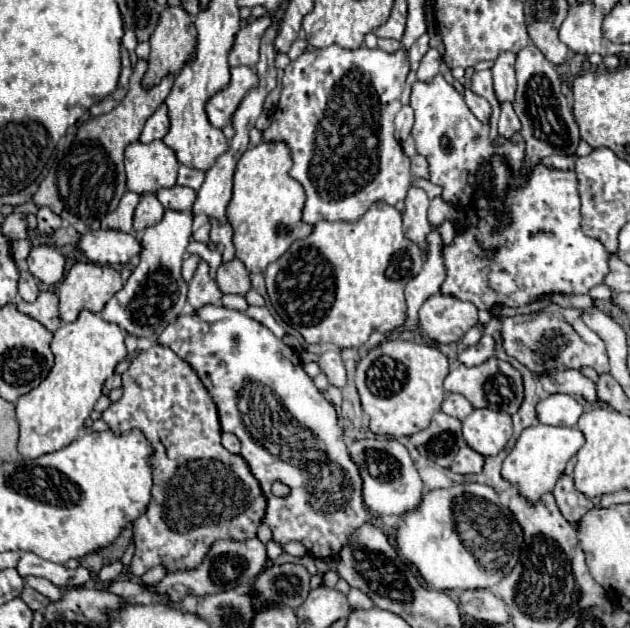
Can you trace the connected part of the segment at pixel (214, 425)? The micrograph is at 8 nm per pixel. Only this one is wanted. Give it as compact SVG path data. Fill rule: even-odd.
M151 346L139 352L129 368L123 372L123 396L103 412L105 424L115 434L129 434L131 430L141 430L143 436L155 446L161 442L165 462L155 462L151 502L137 520L133 520L133 540L135 556L131 560L131 572L143 576L153 566L167 566L171 572L177 568L197 568L201 564L209 544L213 540L249 540L255 538L257 528L265 516L267 500L261 492L259 482L251 474L247 462L241 456L227 452L221 446L221 426L217 416L217 406L211 400L207 388L201 384L195 370L181 360L171 348Z

